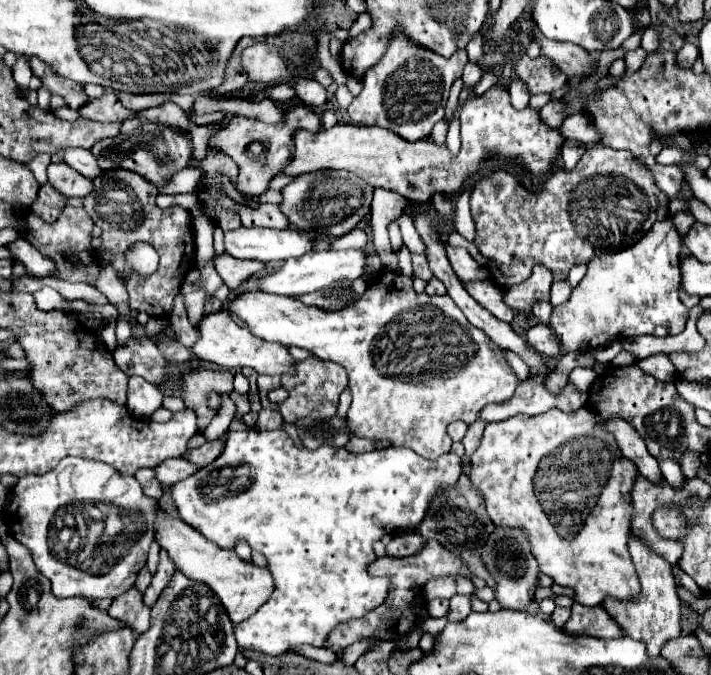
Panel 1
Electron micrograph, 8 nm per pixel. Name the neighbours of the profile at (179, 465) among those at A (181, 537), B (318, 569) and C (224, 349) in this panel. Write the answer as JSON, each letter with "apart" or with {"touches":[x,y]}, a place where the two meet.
{"A":"apart","B":{"touches":[185,477]},"C":"apart"}

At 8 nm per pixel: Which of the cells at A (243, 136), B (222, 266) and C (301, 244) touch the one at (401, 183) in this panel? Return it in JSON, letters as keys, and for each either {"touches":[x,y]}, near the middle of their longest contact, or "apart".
{"A":{"touches":[293,143]},"B":"apart","C":"apart"}

